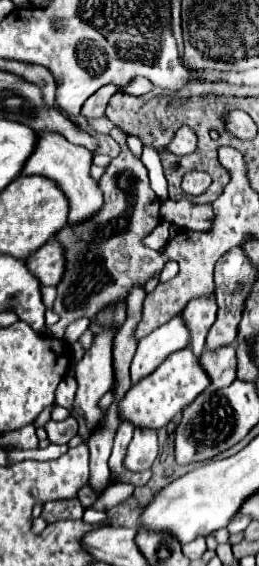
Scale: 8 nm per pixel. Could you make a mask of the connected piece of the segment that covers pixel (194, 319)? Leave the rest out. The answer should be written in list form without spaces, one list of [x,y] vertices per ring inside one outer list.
[[[199,296],[195,300],[189,300],[181,314],[187,320],[187,326],[191,326],[191,344],[189,344],[189,348],[193,348],[195,356],[201,356],[201,352],[205,348],[207,332],[213,326],[215,314],[217,314],[215,298],[213,296]]]

